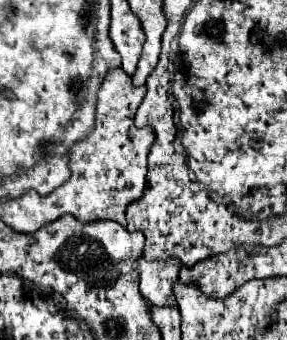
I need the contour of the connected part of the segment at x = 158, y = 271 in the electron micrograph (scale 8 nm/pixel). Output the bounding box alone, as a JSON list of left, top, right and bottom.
[137,257,179,305]

